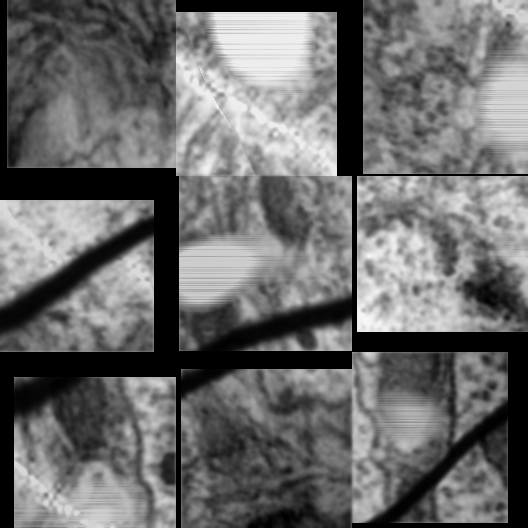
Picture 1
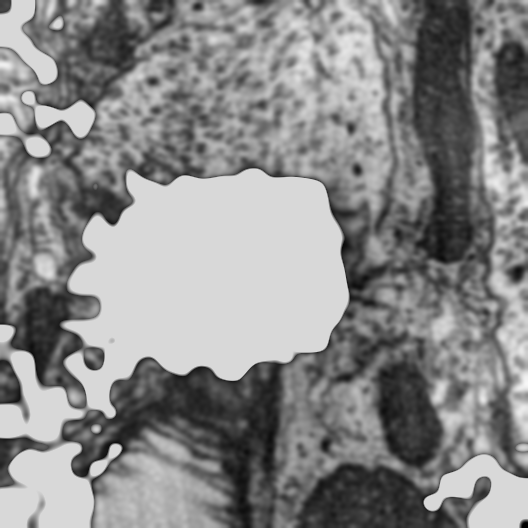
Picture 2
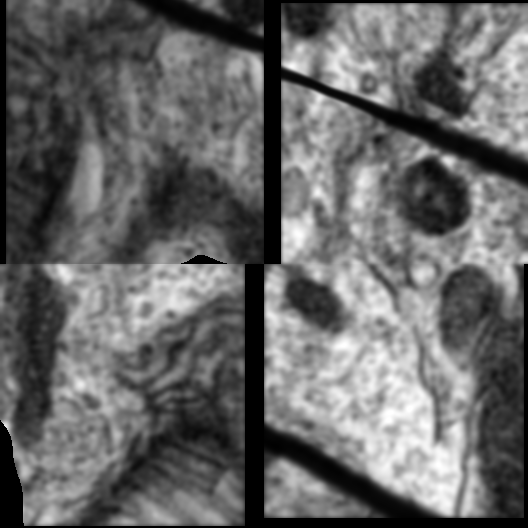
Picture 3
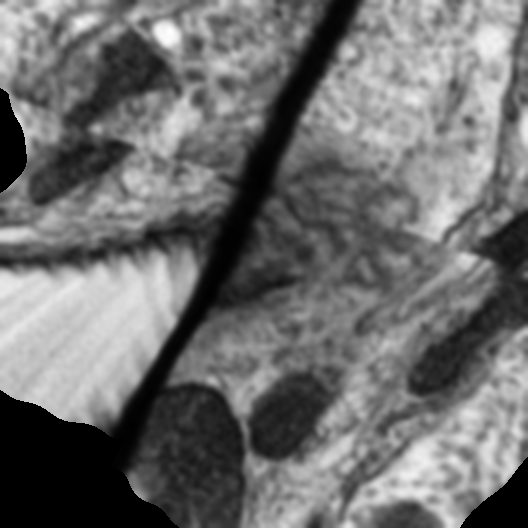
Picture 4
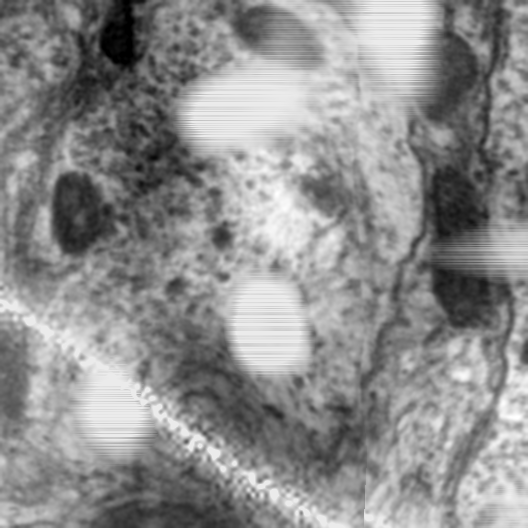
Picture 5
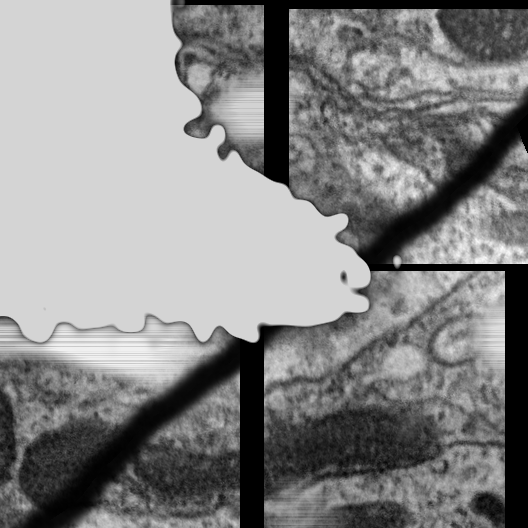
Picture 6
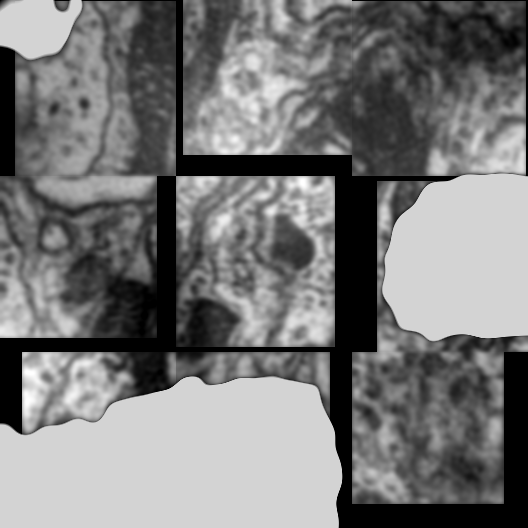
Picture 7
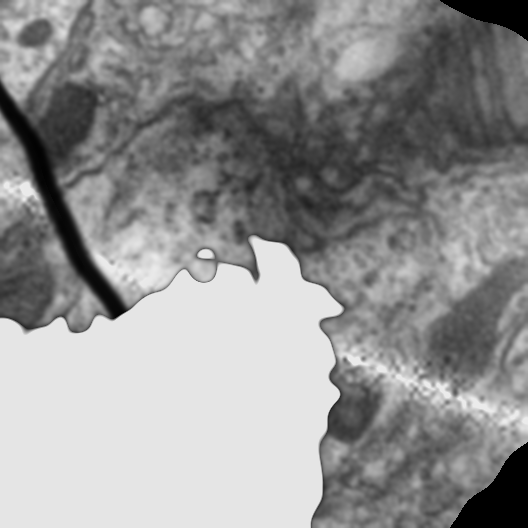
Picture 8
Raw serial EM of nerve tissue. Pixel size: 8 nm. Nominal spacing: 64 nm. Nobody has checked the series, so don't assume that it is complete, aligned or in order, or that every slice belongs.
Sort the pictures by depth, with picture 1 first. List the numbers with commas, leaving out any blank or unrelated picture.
1, 5, 8, 3, 7, 2, 4, 6

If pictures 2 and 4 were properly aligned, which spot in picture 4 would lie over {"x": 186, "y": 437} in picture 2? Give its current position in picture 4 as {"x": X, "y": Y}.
{"x": 182, "y": 290}

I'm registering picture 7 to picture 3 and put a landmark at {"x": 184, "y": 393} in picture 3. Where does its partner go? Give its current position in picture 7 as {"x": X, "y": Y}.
{"x": 347, "y": 89}

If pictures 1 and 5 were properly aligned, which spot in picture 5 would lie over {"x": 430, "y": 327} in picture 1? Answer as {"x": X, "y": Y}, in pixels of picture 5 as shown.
{"x": 263, "y": 221}

